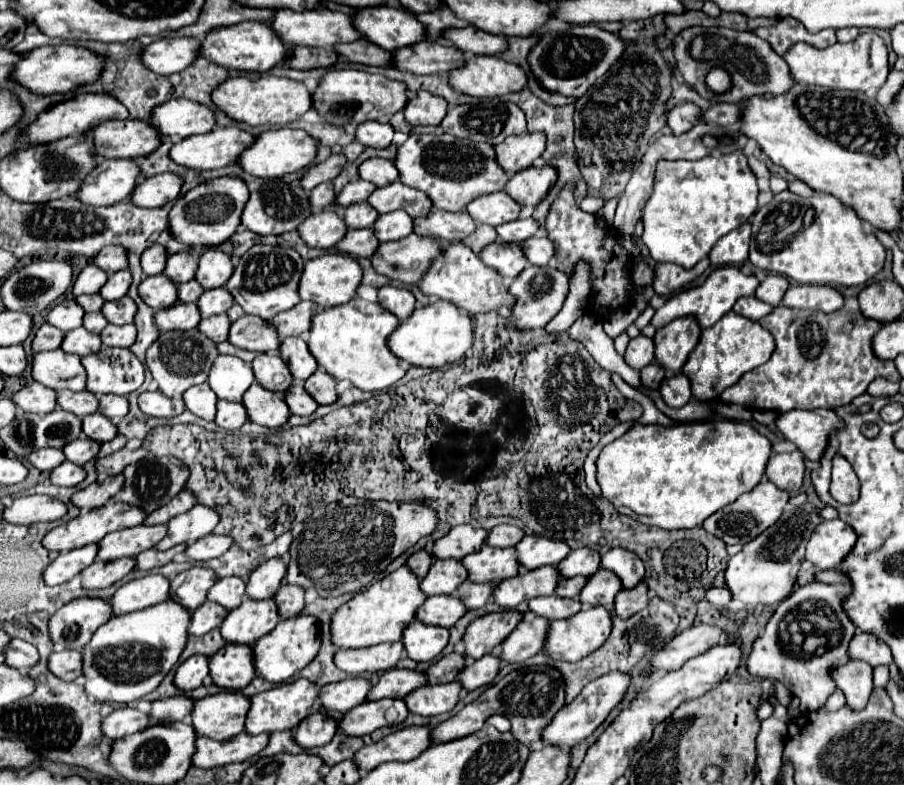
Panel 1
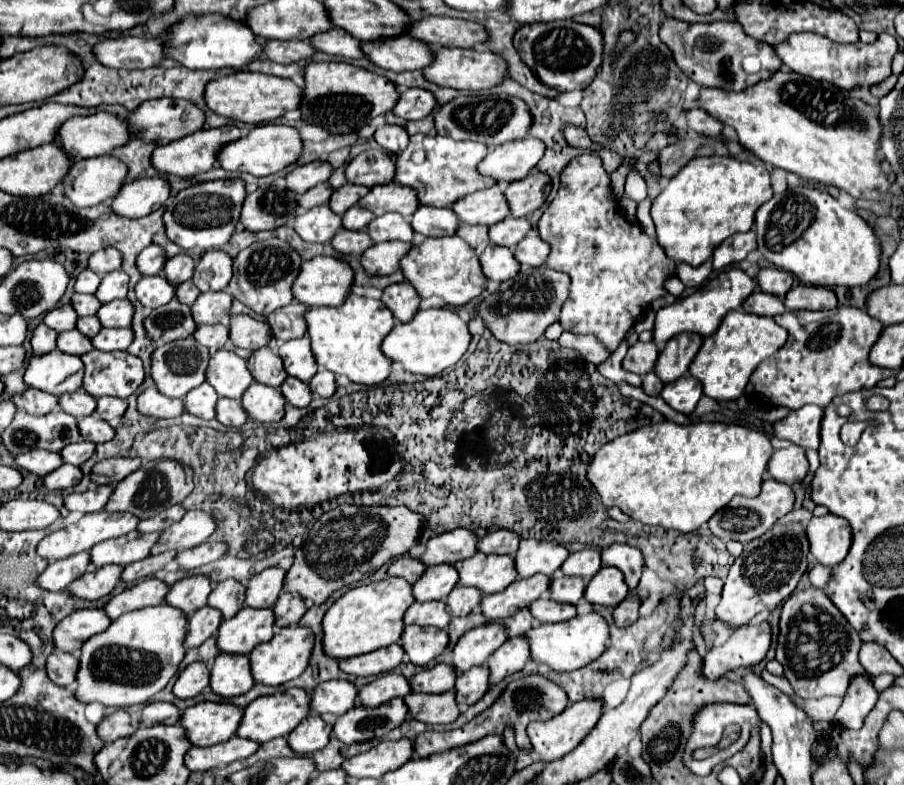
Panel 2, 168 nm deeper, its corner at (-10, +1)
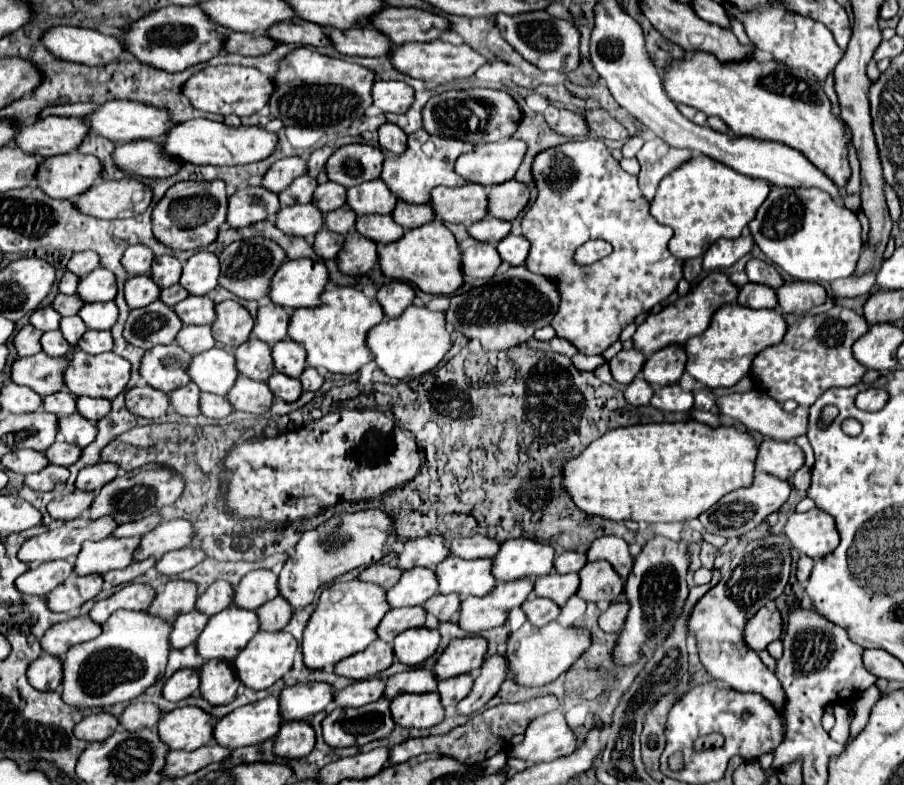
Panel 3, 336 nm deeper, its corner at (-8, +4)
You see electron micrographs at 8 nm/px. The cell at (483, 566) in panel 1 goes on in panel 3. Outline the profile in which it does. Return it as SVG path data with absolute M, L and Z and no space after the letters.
M448 556L436 566L436 576L440 584L438 592L442 594L456 592L460 596L486 596L496 586L490 558L464 560L458 556Z

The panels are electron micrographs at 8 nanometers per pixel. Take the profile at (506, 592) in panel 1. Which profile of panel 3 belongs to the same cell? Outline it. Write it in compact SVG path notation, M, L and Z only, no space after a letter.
M526 576L522 580L496 584L496 588L482 598L468 596L462 600L458 626L468 634L478 634L482 630L502 626L506 622L508 612L514 606L520 606L532 590L534 580Z

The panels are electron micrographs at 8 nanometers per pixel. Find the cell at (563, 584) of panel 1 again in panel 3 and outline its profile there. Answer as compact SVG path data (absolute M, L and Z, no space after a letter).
M550 572L546 576L538 576L534 580L534 594L536 596L544 596L554 600L558 606L564 606L568 602L570 596L576 594L578 586L580 586L580 578L578 574L558 574L558 572Z

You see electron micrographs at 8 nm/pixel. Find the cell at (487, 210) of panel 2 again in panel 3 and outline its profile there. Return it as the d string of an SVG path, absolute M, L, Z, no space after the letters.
M482 184L462 188L434 188L432 206L436 216L452 224L474 224L488 214L488 190Z

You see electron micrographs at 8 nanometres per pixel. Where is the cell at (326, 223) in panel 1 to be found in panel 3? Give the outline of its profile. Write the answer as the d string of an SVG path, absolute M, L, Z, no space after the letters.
M298 204L278 212L276 226L288 236L314 236L324 228L324 214L314 204Z

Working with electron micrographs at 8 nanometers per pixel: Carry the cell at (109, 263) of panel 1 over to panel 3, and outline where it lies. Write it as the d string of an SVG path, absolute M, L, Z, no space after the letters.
M78 252L68 262L68 270L74 272L74 274L78 274L80 278L84 278L86 274L90 274L98 266L100 266L100 256L96 252Z

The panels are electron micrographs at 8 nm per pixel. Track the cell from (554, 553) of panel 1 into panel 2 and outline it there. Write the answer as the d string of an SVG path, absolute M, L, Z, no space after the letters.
M522 539L514 557L514 567L520 579L530 577L534 573L552 577L552 573L566 561L566 557L568 549L558 543Z

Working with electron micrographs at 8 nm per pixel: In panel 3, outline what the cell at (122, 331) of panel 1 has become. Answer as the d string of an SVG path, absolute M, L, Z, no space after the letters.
M88 330L82 340L78 340L78 348L88 354L102 354L114 348L114 338L110 330Z

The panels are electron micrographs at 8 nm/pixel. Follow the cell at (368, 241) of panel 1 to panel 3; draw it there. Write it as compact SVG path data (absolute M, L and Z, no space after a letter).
M322 228L322 232L318 232L316 240L314 240L314 248L318 252L320 258L328 260L328 258L336 258L338 252L344 246L344 236L342 234L334 234L328 228Z

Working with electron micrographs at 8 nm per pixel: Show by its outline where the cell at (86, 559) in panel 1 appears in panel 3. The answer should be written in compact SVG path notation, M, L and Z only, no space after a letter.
M54 560L54 562L44 562L40 566L30 568L24 572L18 580L16 586L20 588L22 594L36 594L36 596L46 596L52 592L56 586L60 586L70 574L74 572L74 564L68 560Z

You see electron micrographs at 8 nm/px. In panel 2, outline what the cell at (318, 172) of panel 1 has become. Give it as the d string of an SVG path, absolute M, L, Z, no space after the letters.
M310 161L306 165L298 165L294 171L286 175L286 187L296 193L304 193L310 187L328 181L332 167L326 161Z

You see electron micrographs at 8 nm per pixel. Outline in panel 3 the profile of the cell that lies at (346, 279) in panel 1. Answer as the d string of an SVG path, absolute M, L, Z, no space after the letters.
M298 258L288 260L274 276L270 288L270 300L280 306L302 308L302 306L320 306L322 292L330 282L328 268L320 260Z

